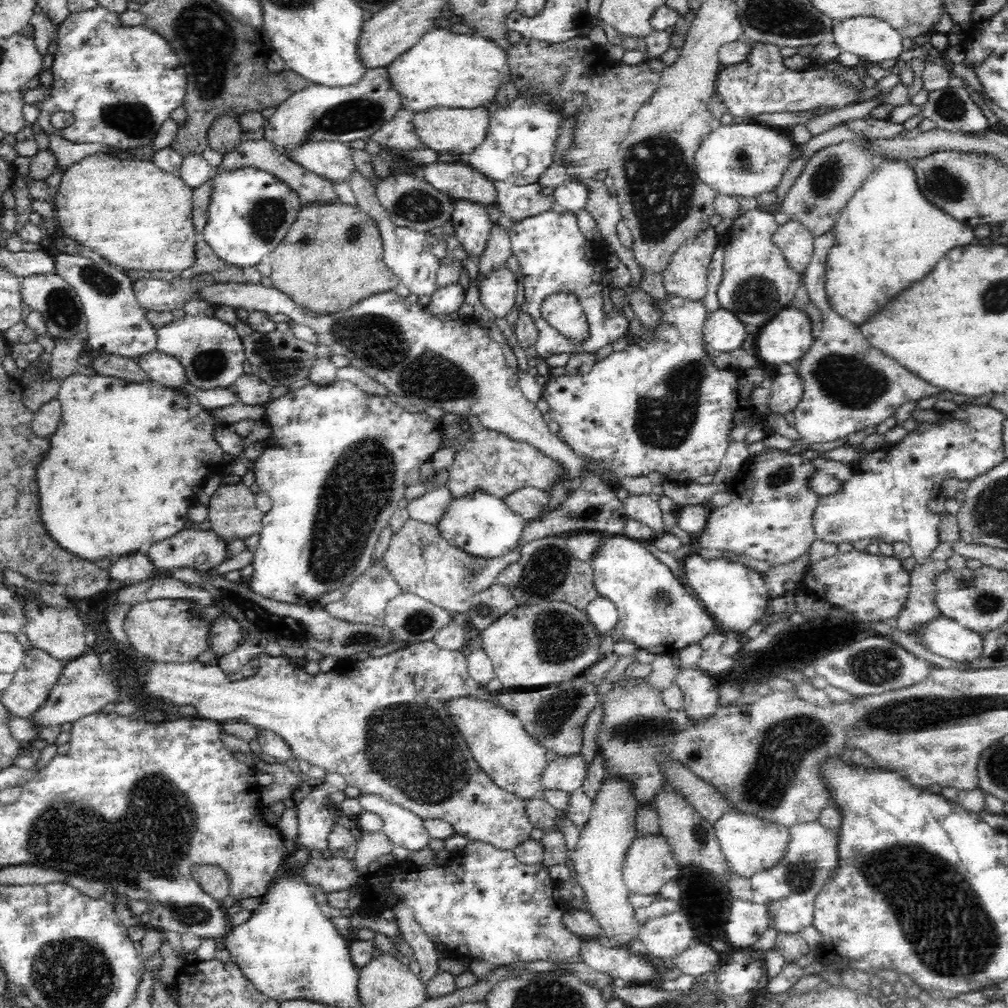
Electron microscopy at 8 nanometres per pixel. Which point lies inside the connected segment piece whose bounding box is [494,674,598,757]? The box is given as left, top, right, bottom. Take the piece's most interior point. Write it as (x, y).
(555, 715)

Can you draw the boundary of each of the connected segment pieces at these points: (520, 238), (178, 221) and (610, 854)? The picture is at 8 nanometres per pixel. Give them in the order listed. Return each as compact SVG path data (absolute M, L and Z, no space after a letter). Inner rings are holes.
M556 209L543 212L535 217L514 222L510 227L512 234L511 251L518 257L521 266L524 286L524 303L517 309L526 312L534 320L534 328L539 330L538 339L534 344L537 357L547 359L553 354L576 354L581 352L596 352L606 344L616 342L622 334L628 332L628 320L624 311L613 306L608 314L604 314L604 296L602 295L602 273L607 254L599 245L589 241L578 226L574 213L557 212ZM554 293L572 293L580 301L589 324L589 337L585 343L575 345L553 329L547 320L542 318L541 306L546 297Z
M104 152L88 155L66 169L52 202L56 205L64 234L91 248L116 267L178 275L194 264L198 232L192 222L193 190L180 177L156 167L153 161L125 160Z
M606 780L602 783L597 797L593 800L592 812L586 826L580 831L576 849L570 852L569 864L576 875L576 882L584 890L584 902L591 920L599 926L604 944L618 949L629 950L630 944L640 938L640 922L636 920L636 908L630 903L629 891L624 885L622 866L632 841L636 837L635 818L637 814L634 797L630 794L630 785L626 781Z

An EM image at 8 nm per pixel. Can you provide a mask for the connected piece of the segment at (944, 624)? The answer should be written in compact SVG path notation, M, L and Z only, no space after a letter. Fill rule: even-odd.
M946 617L920 622L908 634L926 650L957 662L974 660L982 654L982 635L965 629Z

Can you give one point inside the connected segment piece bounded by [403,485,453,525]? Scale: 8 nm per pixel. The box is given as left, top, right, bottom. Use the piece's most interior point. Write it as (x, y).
(428, 508)

